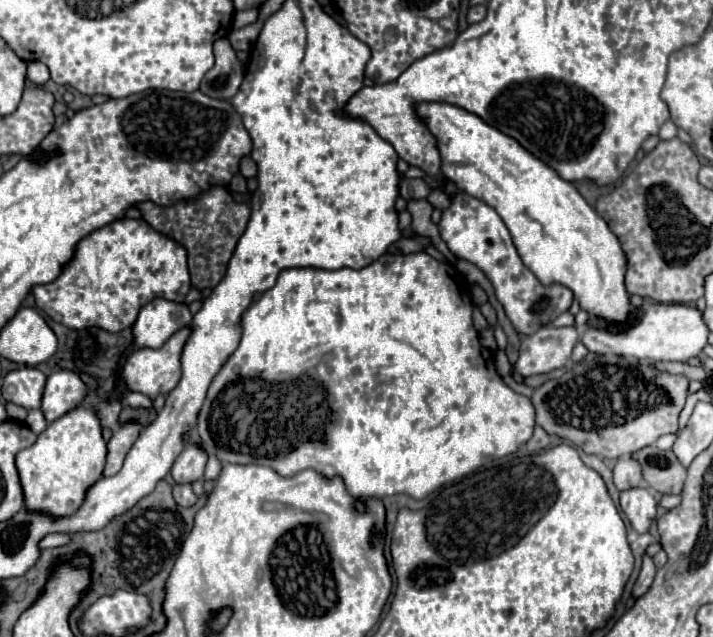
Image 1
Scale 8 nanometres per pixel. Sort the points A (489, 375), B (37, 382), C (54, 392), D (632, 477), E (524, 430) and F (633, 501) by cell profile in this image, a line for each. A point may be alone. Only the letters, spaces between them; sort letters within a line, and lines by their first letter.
A E
B
C
D
F

